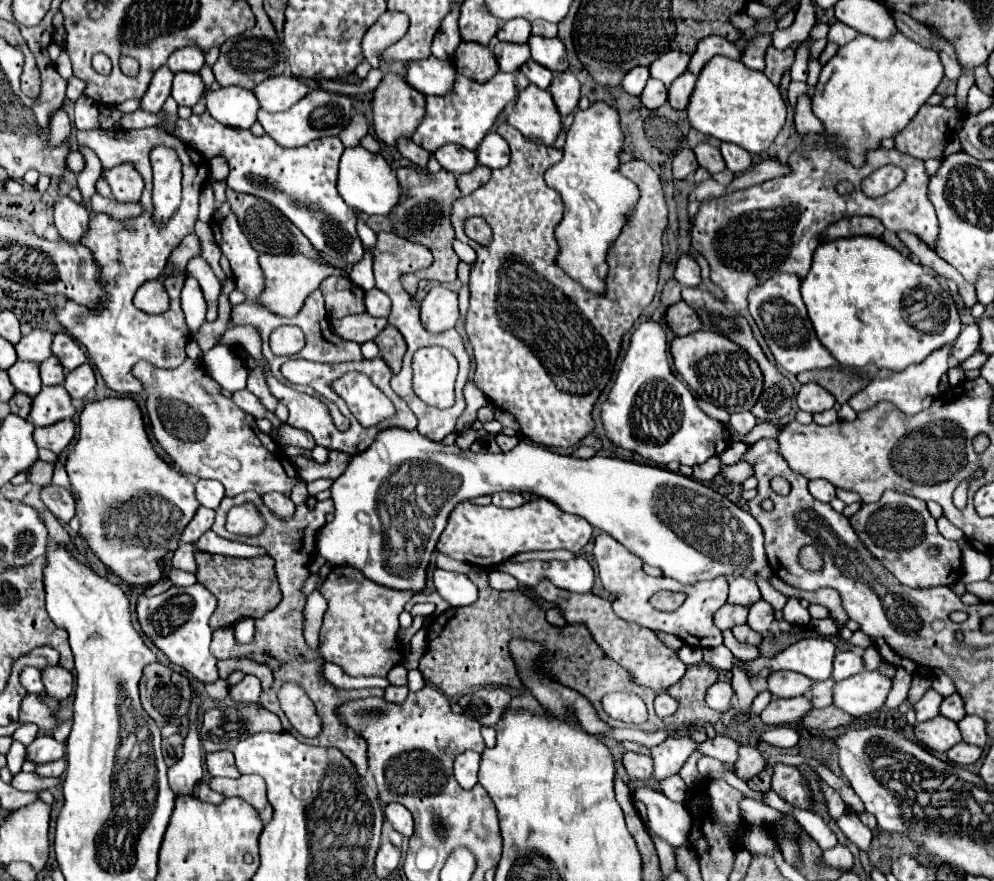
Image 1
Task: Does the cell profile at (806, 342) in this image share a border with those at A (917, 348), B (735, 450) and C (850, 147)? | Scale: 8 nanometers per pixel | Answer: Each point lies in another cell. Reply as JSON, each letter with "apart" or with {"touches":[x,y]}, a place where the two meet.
{"A":{"touches":[814,328]},"B":"apart","C":"apart"}

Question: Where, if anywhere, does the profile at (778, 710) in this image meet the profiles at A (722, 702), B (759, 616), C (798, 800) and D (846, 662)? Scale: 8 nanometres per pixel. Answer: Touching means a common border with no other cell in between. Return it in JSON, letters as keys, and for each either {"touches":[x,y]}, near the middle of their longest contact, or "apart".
{"A":"apart","B":"apart","C":"apart","D":"apart"}

